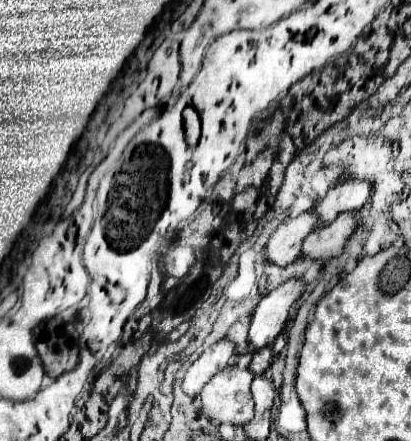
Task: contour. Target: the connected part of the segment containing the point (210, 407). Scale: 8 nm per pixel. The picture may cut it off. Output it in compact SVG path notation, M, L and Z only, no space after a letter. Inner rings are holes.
M228 366L220 370L200 392L200 412L214 424L248 424L254 416L254 402L250 396L252 378L248 368L240 370Z

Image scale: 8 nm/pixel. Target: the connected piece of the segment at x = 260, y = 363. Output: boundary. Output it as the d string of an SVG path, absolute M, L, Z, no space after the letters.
M264 348L264 352L256 352L254 356L252 356L252 362L250 362L250 372L254 374L254 376L260 376L260 374L264 374L266 370L268 370L268 366L270 366L270 358L272 358L272 348Z

